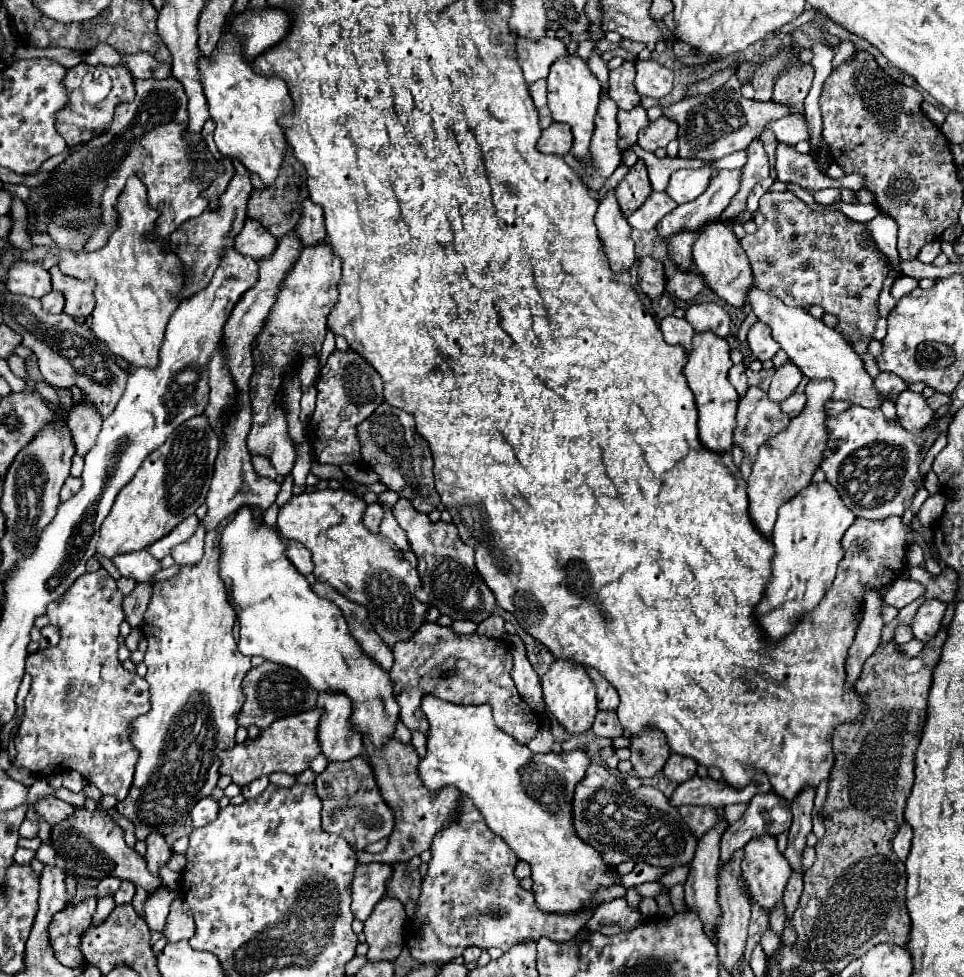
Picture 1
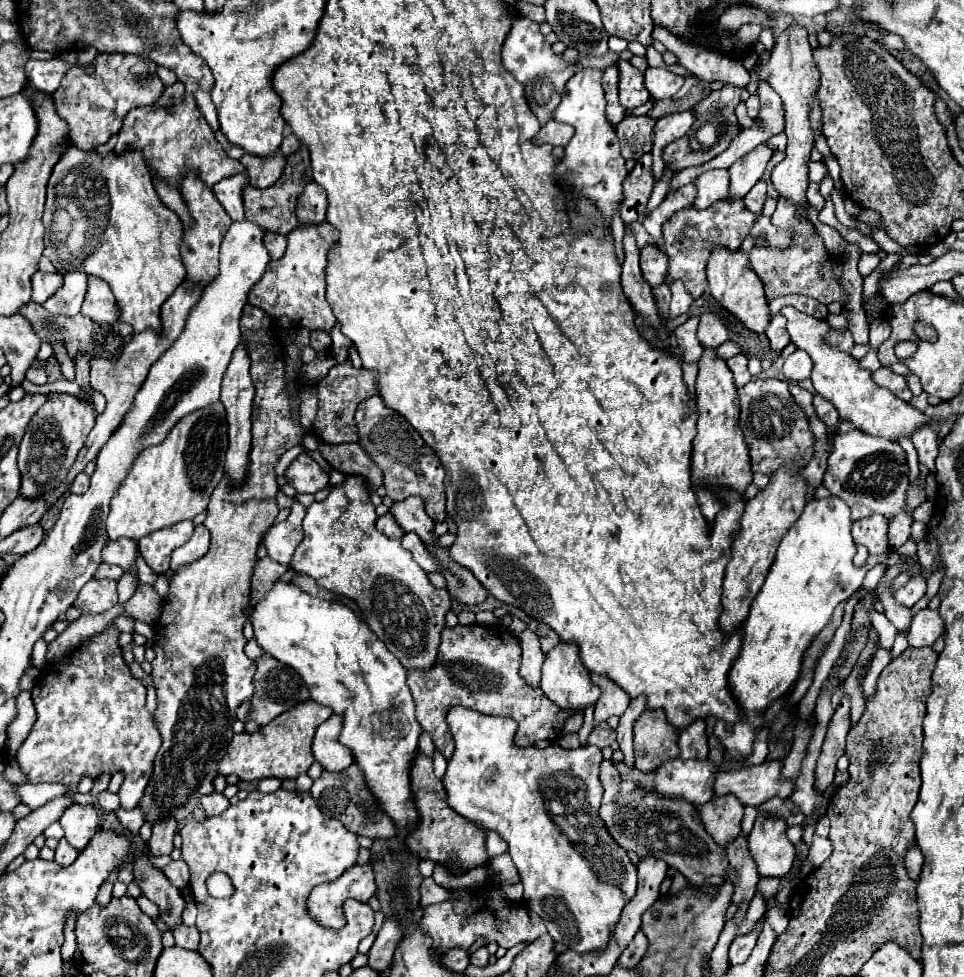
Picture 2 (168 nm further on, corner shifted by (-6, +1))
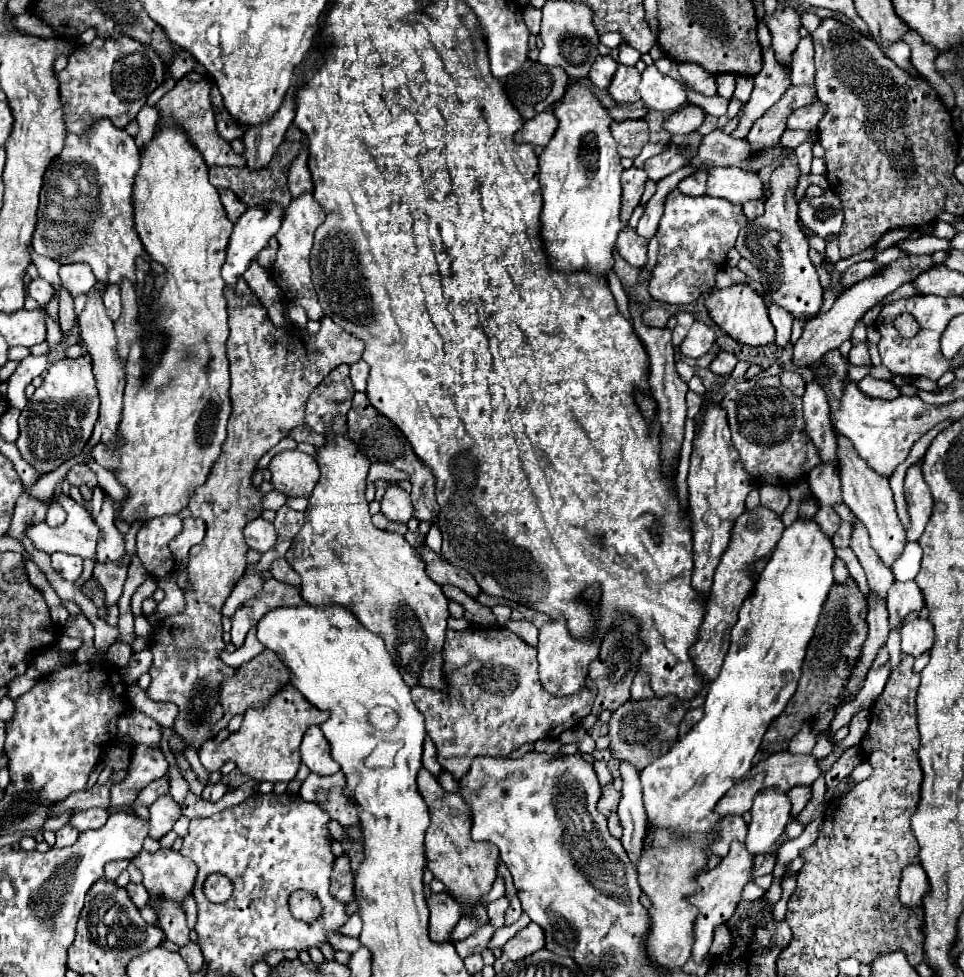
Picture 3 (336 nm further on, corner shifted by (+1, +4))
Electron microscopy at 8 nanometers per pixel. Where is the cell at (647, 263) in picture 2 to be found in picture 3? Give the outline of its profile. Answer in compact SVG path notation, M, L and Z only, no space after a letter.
M624 226L620 230L620 236L616 240L616 250L618 254L630 264L630 266L636 266L636 268L642 268L646 264L646 246L648 246L648 240L644 240L642 236L636 234L634 228L630 226Z

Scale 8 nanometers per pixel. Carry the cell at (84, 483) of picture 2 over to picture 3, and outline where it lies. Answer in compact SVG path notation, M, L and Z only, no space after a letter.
M76 464L74 468L70 468L70 472L68 472L66 478L68 478L68 482L74 484L74 486L82 486L82 484L86 484L86 486L94 488L94 486L98 484L96 474L94 474L86 464Z

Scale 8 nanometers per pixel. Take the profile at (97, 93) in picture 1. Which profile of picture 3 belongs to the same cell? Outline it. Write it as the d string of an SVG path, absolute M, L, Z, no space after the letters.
M128 36L94 38L90 44L78 44L68 56L68 66L58 72L66 130L82 134L98 118L110 118L116 128L126 128L164 78L166 66L160 54Z

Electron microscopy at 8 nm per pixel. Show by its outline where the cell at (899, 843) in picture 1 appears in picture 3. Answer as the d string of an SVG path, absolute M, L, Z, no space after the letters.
M920 864L906 866L902 872L902 884L900 884L900 900L904 908L922 906L922 898L928 892L930 892L930 884L922 866Z

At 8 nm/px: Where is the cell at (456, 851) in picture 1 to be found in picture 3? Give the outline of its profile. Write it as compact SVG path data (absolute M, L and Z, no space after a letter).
M446 892L428 896L428 908L430 908L430 938L434 942L446 942L462 918L462 910L456 904L456 900Z

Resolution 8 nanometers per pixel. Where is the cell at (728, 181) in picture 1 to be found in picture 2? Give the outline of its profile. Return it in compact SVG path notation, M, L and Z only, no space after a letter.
M761 143L761 147L749 151L745 157L737 159L727 171L729 171L729 197L727 201L735 201L735 199L743 199L753 183L757 183L757 179L763 177L767 161L771 159L771 149Z

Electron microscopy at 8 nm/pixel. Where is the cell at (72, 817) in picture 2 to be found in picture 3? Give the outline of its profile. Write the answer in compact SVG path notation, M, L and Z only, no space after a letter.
M90 808L90 810L82 810L82 812L76 812L72 818L70 818L70 824L74 824L74 828L78 828L80 832L84 830L90 830L90 828L102 828L108 820L108 812L106 810L100 810L100 808Z

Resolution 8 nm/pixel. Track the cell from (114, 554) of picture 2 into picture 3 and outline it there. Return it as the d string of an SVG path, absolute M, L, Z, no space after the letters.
M74 504L68 520L62 526L50 528L46 522L28 524L26 536L32 540L36 550L46 554L66 552L82 558L96 558L98 526L80 504Z

